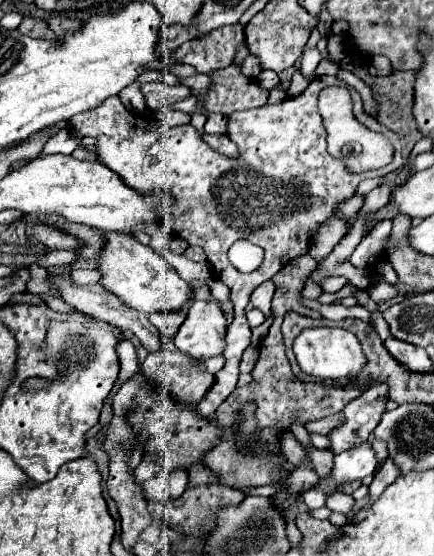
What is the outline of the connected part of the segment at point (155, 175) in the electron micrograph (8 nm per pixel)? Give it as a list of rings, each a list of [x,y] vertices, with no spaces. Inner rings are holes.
[[[315,77],[301,95],[285,99],[279,105],[231,113],[227,135],[239,145],[239,159],[227,159],[213,151],[193,125],[149,129],[148,118],[138,117],[125,109],[117,95],[95,107],[95,111],[85,111],[69,121],[81,135],[97,139],[97,159],[123,177],[129,187],[135,187],[137,191],[165,189],[179,195],[183,207],[179,207],[173,215],[179,221],[179,237],[183,237],[189,245],[203,247],[213,273],[217,275],[215,279],[223,281],[231,289],[235,316],[225,337],[225,367],[215,375],[215,387],[209,389],[195,407],[195,413],[205,421],[215,421],[217,407],[237,387],[239,361],[251,343],[251,328],[245,317],[245,307],[255,287],[271,279],[295,257],[309,251],[309,241],[315,229],[329,217],[339,215],[337,203],[349,199],[359,181],[367,177],[383,177],[397,171],[405,163],[399,137],[379,125],[373,117],[365,115],[361,97],[353,87],[347,89],[353,95],[357,119],[363,121],[365,127],[393,139],[393,160],[390,166],[377,171],[351,173],[343,161],[327,153],[327,135],[317,111],[317,95],[323,87],[341,83],[343,81],[339,77]],[[199,203],[207,203],[207,207],[201,207]],[[237,239],[247,239],[265,249],[265,259],[253,273],[237,271],[227,259],[227,251]]]

